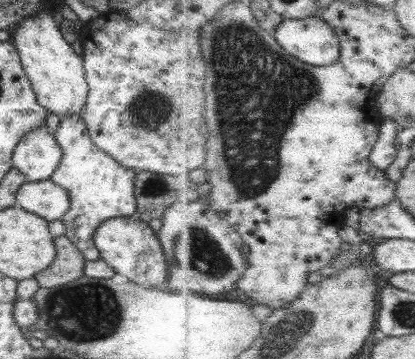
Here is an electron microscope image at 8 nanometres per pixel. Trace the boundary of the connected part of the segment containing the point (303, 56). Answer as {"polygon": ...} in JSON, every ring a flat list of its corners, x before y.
{"polygon":[[319,16,284,19,275,38,289,54,313,66,334,65,343,59,342,37]]}

